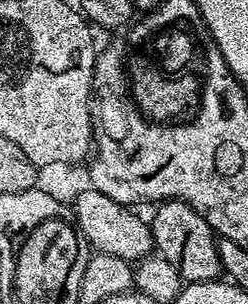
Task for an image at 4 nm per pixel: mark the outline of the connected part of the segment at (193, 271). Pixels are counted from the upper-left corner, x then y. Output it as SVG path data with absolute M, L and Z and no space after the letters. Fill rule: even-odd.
M163 202L155 210L155 217L149 220L151 237L155 239L154 251L163 256L169 266L176 268L187 284L220 279L223 267L219 261L219 246L209 222L182 202Z

